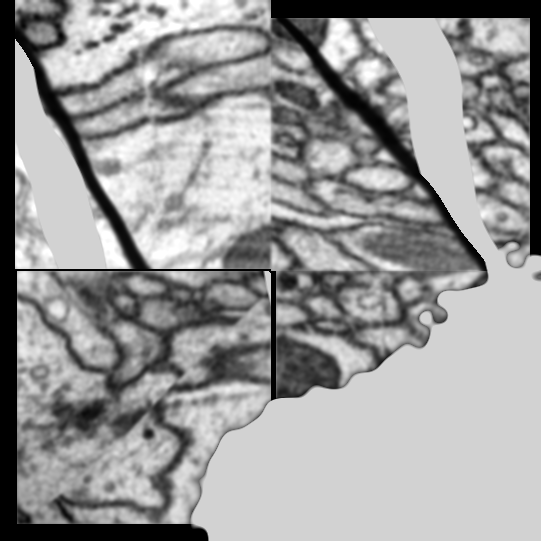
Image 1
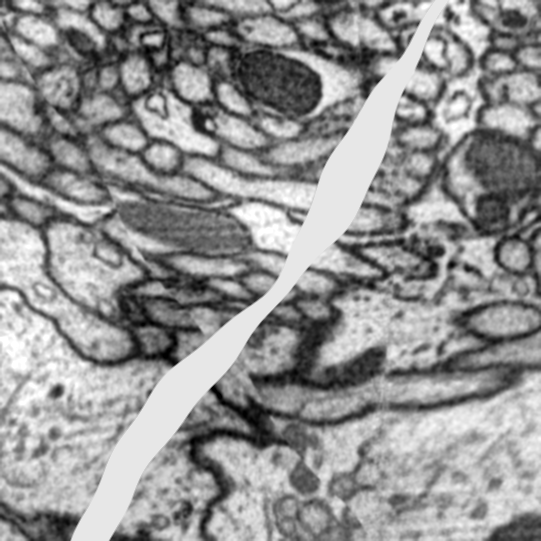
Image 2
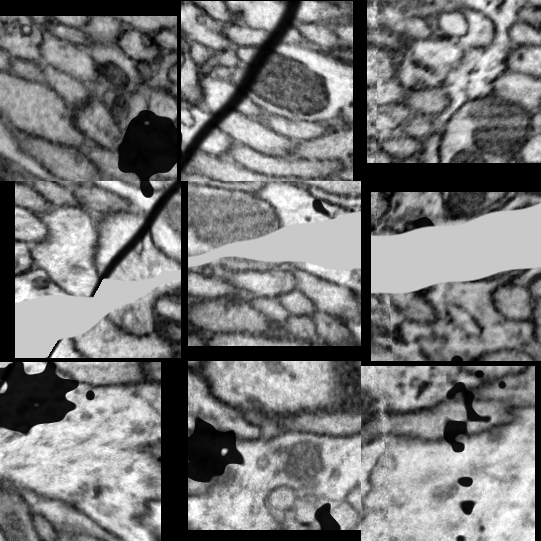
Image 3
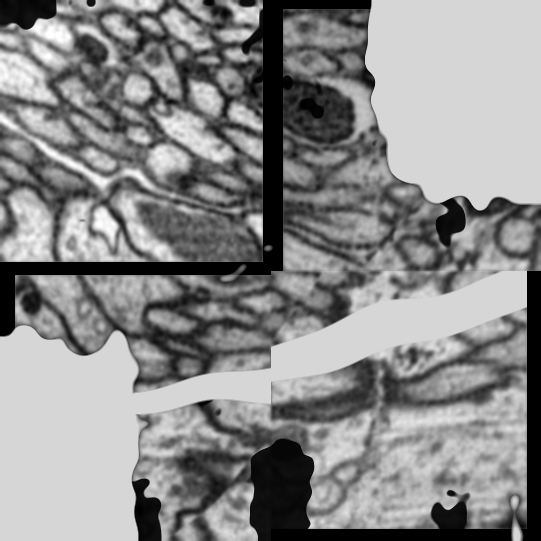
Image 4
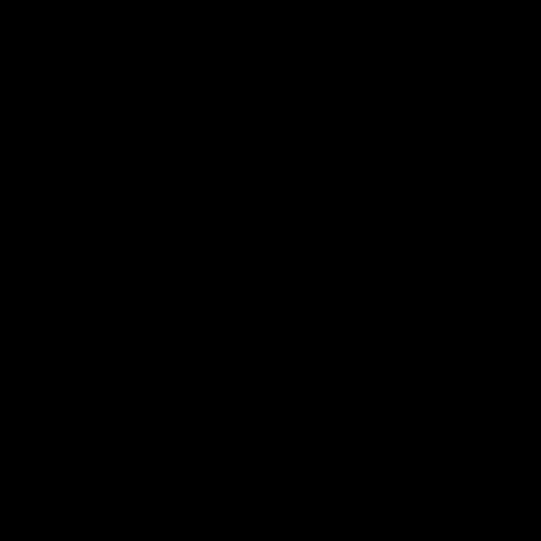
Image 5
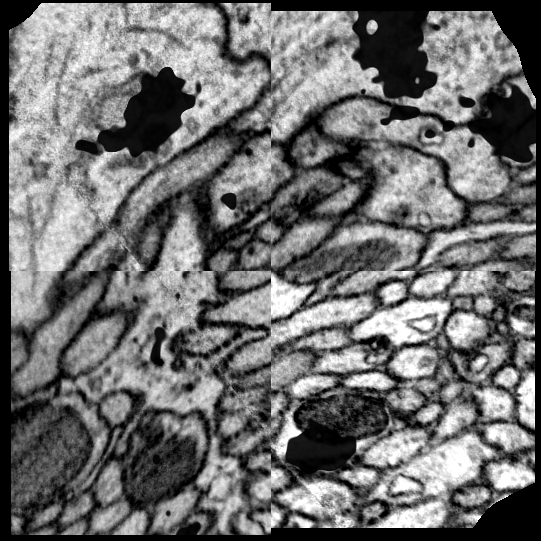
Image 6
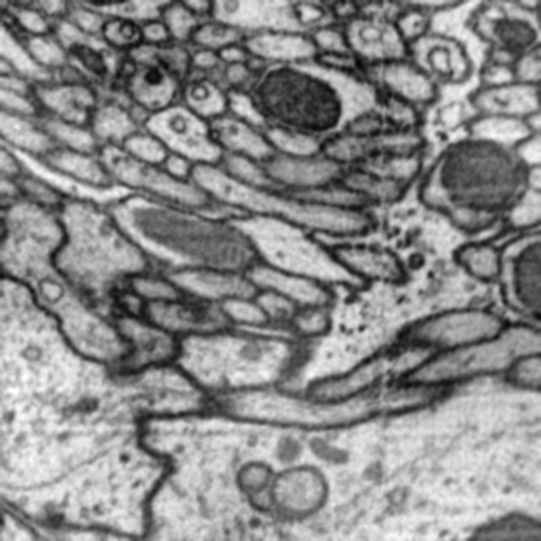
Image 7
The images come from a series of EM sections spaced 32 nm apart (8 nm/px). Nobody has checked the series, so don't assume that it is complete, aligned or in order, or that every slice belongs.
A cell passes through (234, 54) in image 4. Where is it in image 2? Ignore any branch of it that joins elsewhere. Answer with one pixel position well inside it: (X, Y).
(216, 37)

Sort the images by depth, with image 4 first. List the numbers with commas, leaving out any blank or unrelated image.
4, 3, 2, 6, 7, 1

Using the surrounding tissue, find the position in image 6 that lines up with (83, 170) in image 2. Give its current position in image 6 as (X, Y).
(466, 270)

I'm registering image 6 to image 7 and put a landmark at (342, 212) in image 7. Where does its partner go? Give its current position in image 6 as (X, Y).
(257, 363)

